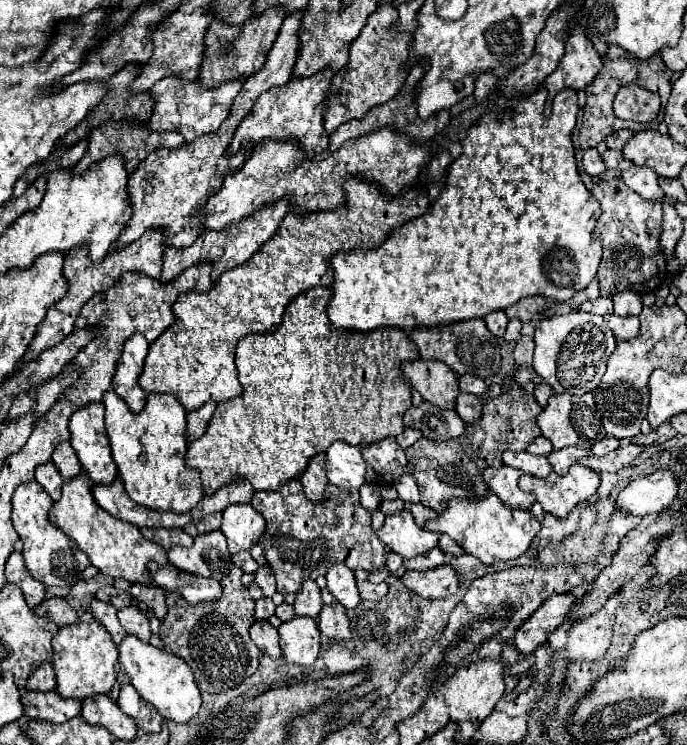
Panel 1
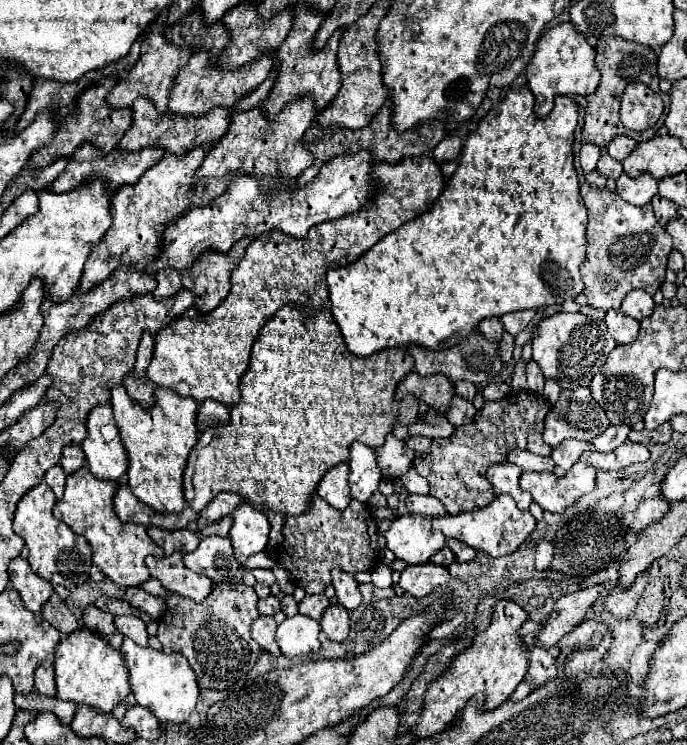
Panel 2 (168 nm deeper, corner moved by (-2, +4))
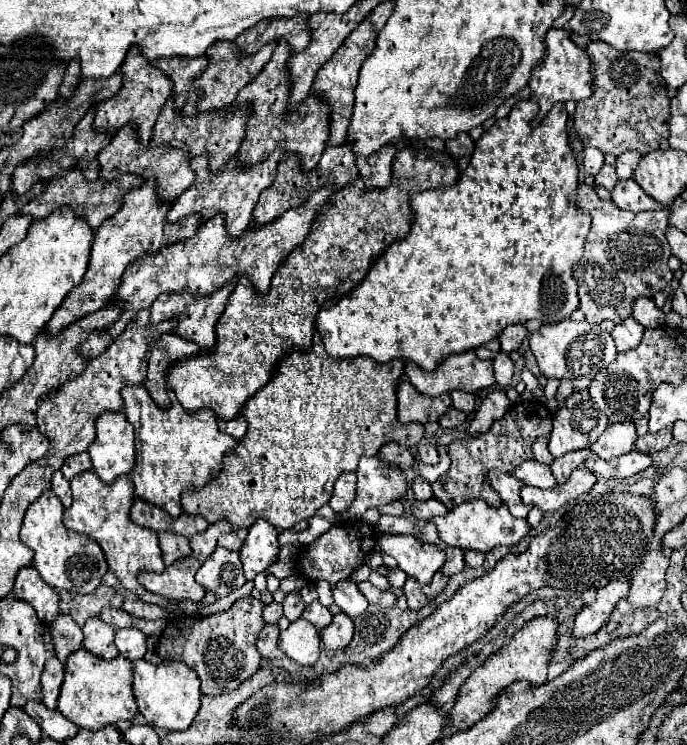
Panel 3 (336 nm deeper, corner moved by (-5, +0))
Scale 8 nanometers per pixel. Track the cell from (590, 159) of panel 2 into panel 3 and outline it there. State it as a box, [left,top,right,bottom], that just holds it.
[584,149,604,175]

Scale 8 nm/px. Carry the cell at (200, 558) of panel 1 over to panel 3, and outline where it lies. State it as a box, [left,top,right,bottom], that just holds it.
[196,547,246,597]

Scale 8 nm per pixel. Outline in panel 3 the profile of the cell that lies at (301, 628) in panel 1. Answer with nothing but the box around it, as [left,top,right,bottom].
[280,617,320,665]

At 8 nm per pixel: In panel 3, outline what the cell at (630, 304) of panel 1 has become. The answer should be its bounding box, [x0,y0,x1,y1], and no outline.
[632,297,664,329]

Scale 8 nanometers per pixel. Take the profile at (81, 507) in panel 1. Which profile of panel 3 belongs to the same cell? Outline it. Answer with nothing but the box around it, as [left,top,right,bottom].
[64,471,166,605]

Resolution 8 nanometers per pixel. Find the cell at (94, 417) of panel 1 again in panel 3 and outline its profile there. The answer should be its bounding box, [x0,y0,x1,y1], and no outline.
[88,411,134,483]

